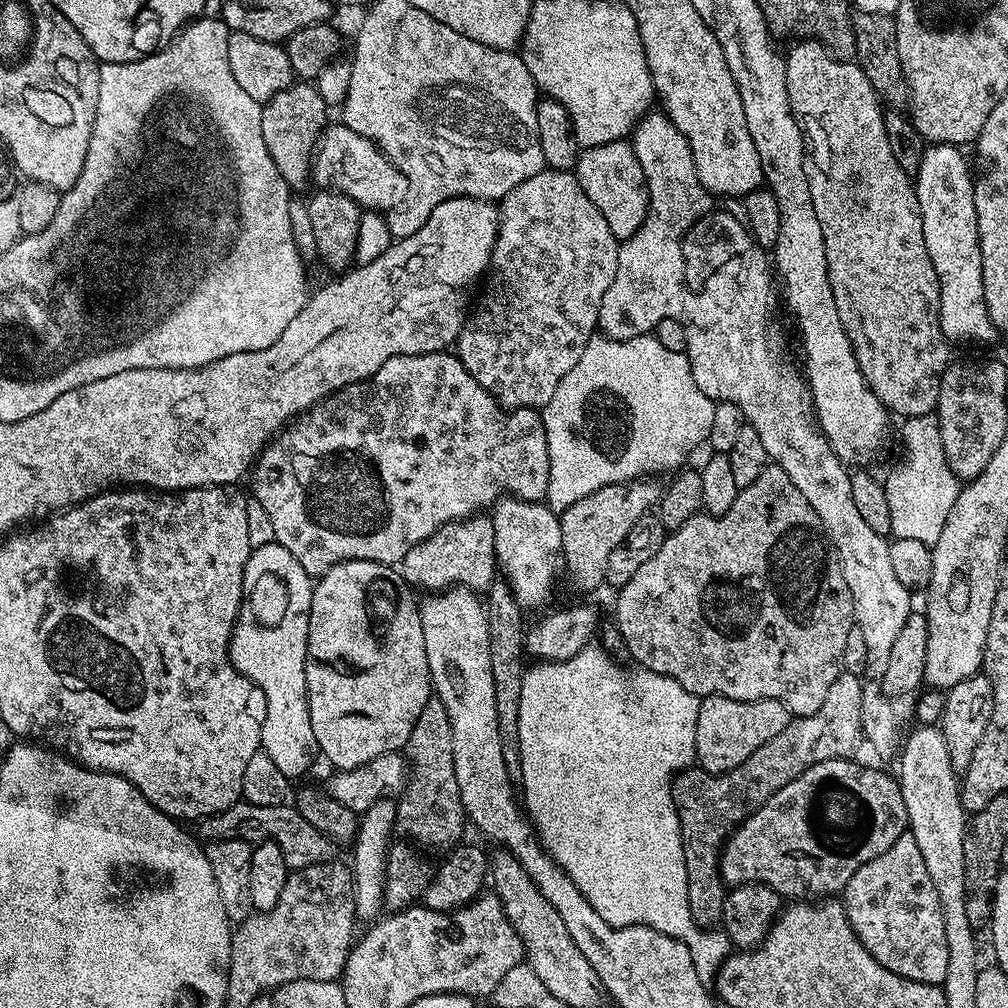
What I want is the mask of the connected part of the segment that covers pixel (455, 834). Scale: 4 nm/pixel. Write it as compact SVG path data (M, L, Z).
M438 698L428 700L426 706L422 706L422 714L418 714L414 730L410 730L406 756L410 761L410 771L406 776L407 783L399 793L400 798L398 796L395 801L395 831L401 832L405 841L421 849L455 848L463 837L460 835L466 825L466 813L460 800L458 778L454 774L450 714L446 714L446 706L442 706Z

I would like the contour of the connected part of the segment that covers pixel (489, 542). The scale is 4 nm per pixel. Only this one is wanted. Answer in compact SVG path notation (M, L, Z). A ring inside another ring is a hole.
M479 514L444 524L433 536L413 546L402 561L402 575L412 586L423 580L452 580L448 582L456 586L484 590L491 585L497 572L494 526L487 515Z

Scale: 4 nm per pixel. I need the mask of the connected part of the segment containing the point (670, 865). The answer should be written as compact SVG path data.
M589 646L581 650L578 654L574 654L569 660L554 660L551 662L540 662L535 666L529 667L524 674L522 682L522 698L520 699L520 721L518 722L518 738L520 739L520 779L519 783L524 784L524 796L522 792L522 804L526 809L527 815L530 817L531 823L534 825L535 831L538 833L539 839L542 841L543 847L549 856L556 861L561 870L574 882L574 886L584 896L586 902L590 902L590 906L598 914L598 918L602 918L612 928L623 928L632 930L639 926L644 930L661 932L662 934L674 938L678 942L682 942L688 947L690 958L694 962L694 966L698 970L698 978L704 985L711 985L711 980L717 979L718 973L721 971L722 965L727 961L730 955L730 941L727 935L711 936L713 933L708 930L702 930L699 924L694 922L694 918L690 914L690 902L688 901L688 883L686 882L686 858L682 854L682 834L680 833L680 823L678 822L678 810L674 806L674 798L672 797L672 778L677 770L683 769L685 766L693 763L696 755L696 743L694 742L694 734L696 733L696 723L698 722L698 710L700 709L700 700L694 694L690 694L690 690L686 690L677 680L670 678L666 674L658 674L651 672L648 668L637 667L636 672L632 672L627 677L623 670L597 646Z

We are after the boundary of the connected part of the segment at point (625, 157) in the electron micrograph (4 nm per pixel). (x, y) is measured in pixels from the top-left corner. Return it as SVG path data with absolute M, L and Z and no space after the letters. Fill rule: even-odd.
M627 139L583 149L574 175L582 190L586 190L586 198L590 198L590 202L598 206L598 214L606 218L606 226L610 226L610 234L614 234L617 241L629 240L640 229L648 213L648 184L644 181L638 154Z

